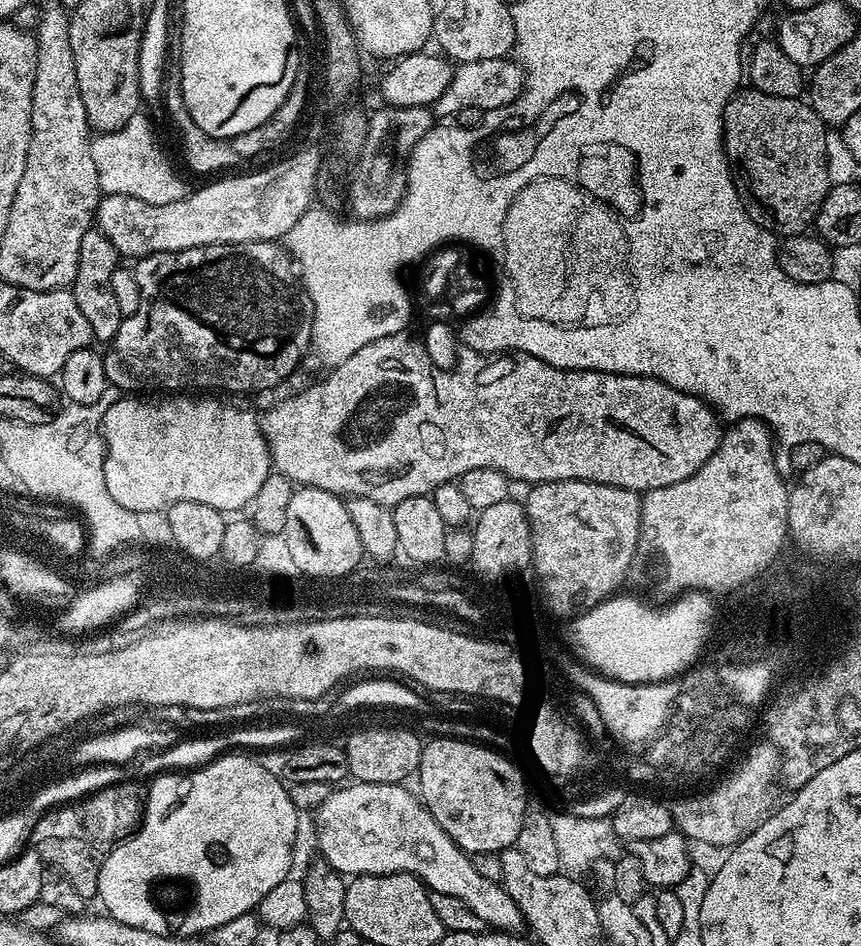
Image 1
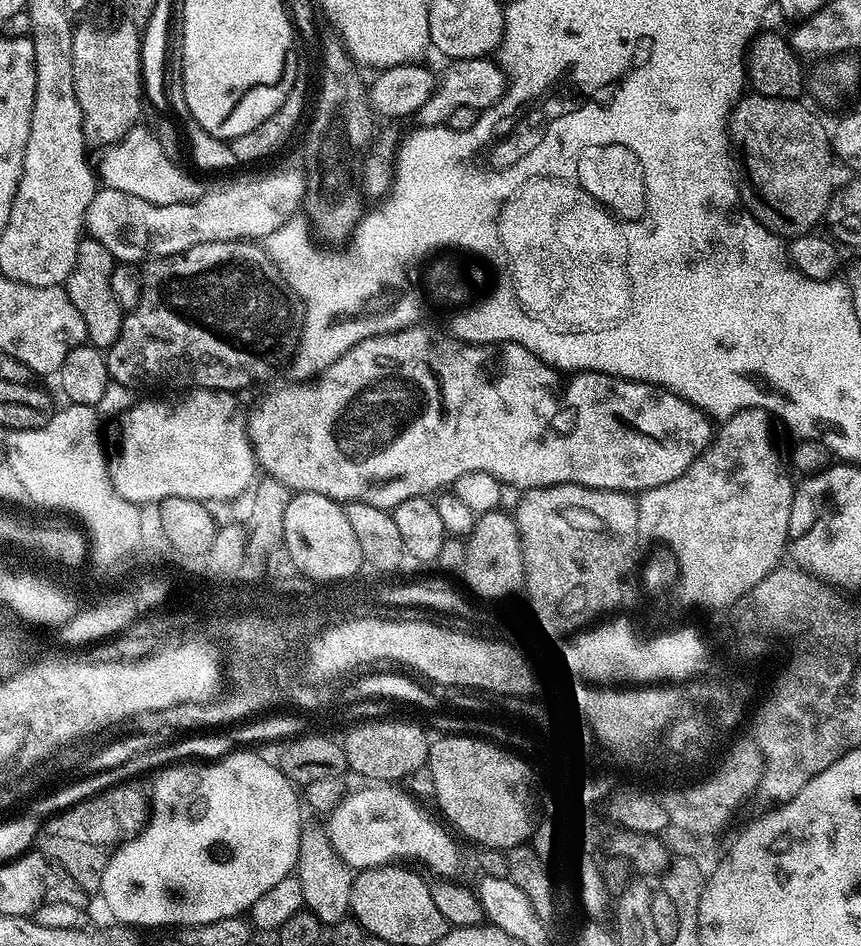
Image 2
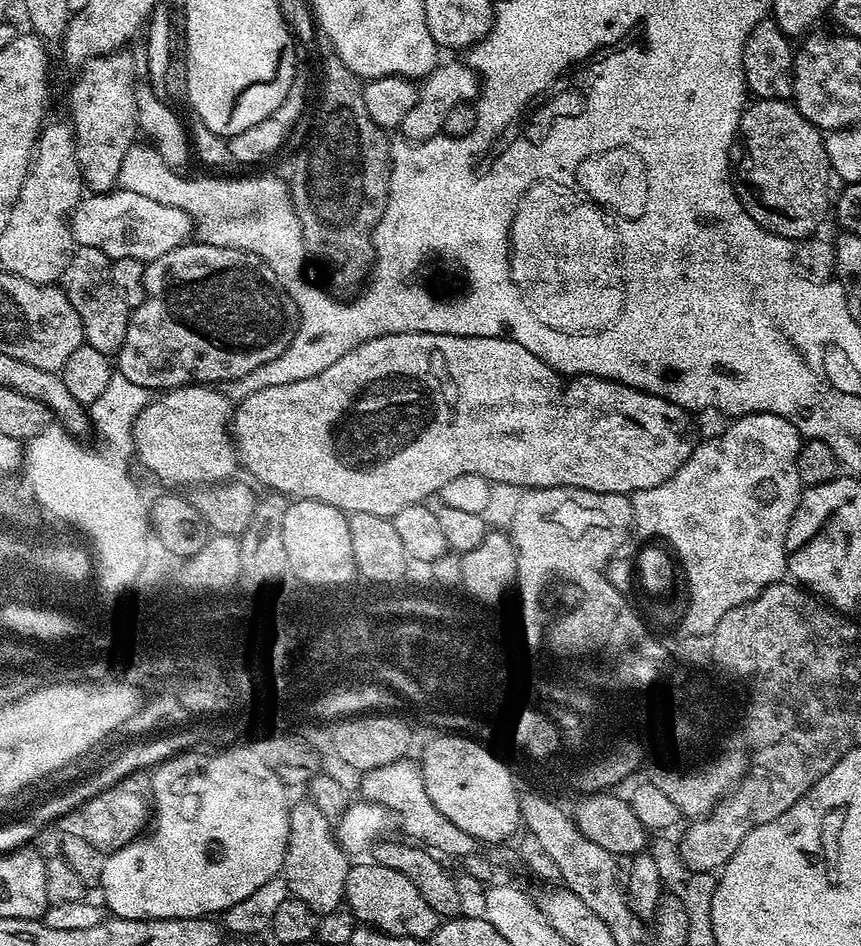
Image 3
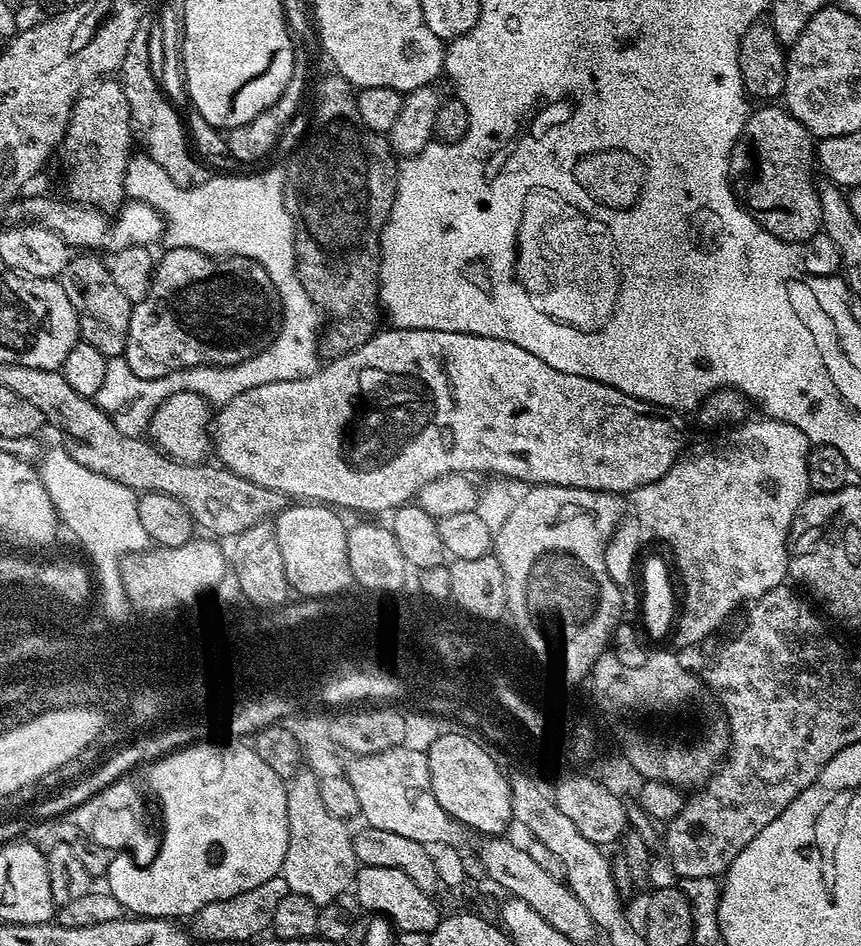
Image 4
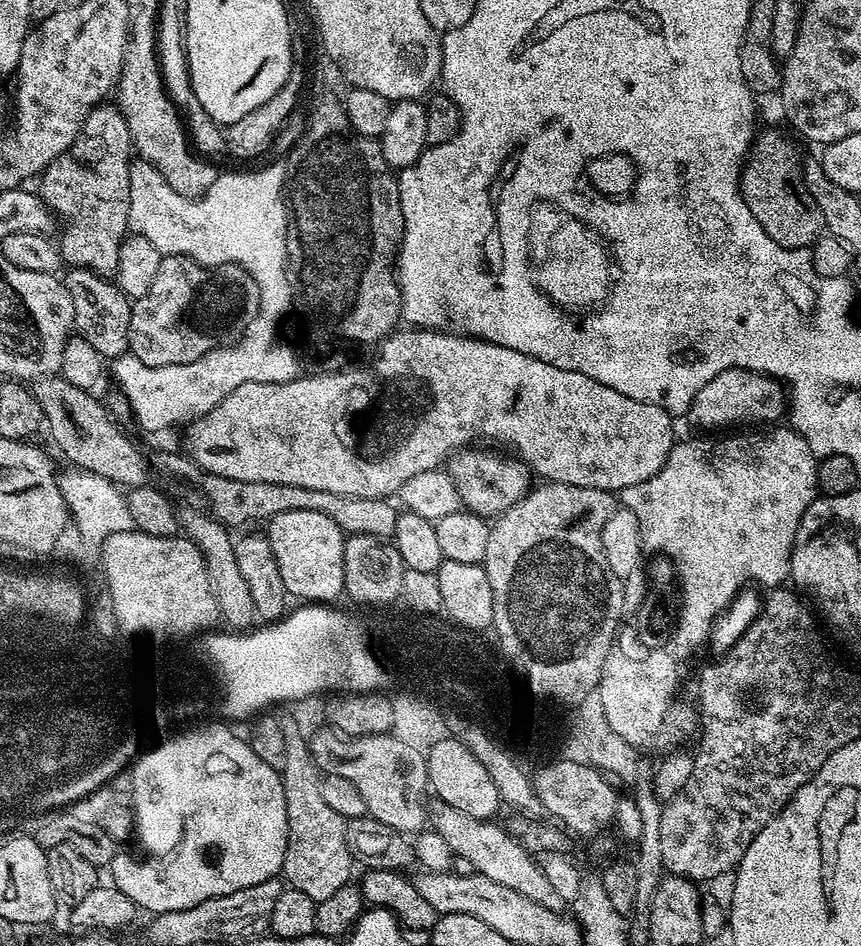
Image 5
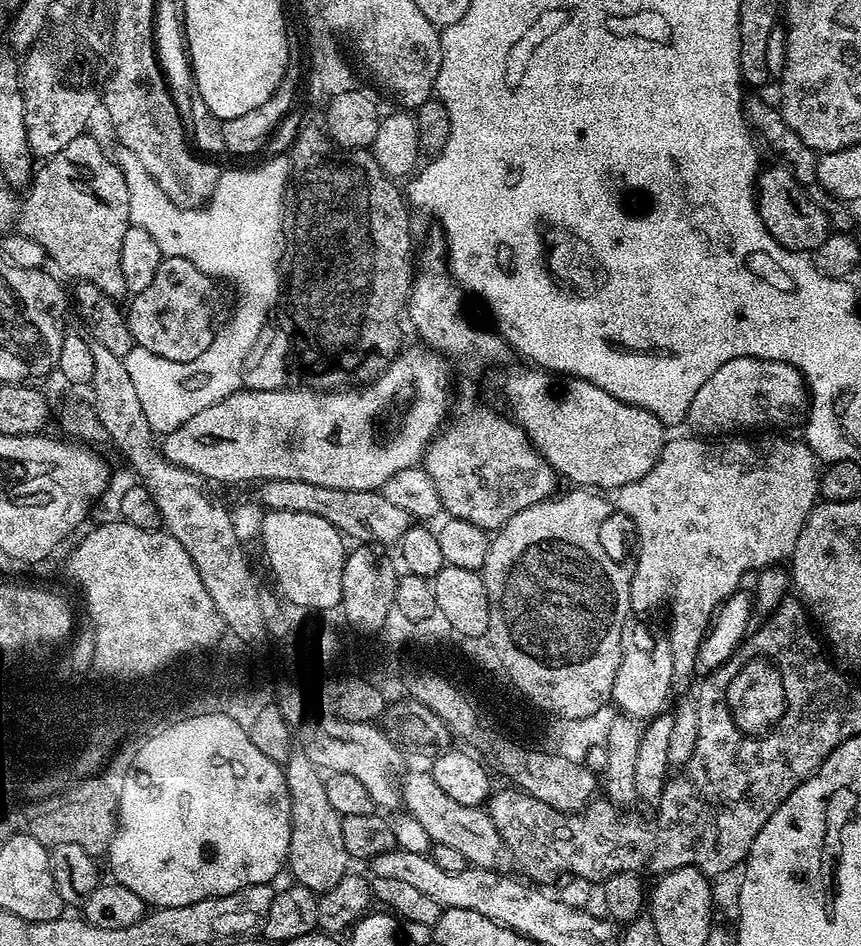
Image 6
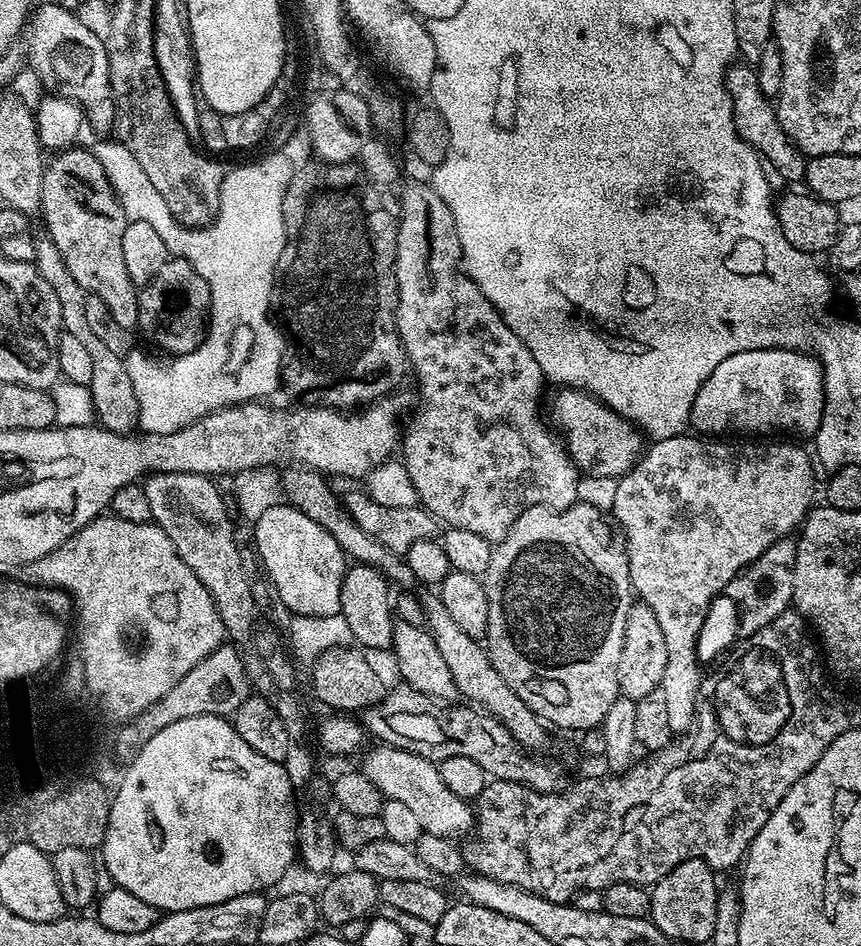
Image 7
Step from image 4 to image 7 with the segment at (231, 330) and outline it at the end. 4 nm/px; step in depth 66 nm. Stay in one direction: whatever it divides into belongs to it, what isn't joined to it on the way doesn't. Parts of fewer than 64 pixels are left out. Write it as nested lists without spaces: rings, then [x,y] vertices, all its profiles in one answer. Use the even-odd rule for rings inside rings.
[[[169,258],[166,266],[154,274],[149,284],[139,289],[140,322],[139,331],[144,331],[164,352],[173,357],[190,354],[204,340],[206,321],[210,315],[212,295],[206,278],[190,266],[190,262]]]

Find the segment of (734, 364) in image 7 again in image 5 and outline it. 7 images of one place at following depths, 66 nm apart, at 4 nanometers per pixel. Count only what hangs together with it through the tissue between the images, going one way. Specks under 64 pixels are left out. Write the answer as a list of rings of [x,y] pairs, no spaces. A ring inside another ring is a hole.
[[[731,368],[730,370],[723,371],[722,374],[715,375],[714,378],[710,380],[710,382],[702,386],[701,390],[698,390],[698,394],[694,396],[694,400],[691,402],[690,406],[688,407],[688,411],[686,413],[686,421],[688,420],[690,425],[696,428],[700,428],[702,430],[712,430],[714,428],[724,428],[720,430],[726,430],[726,429],[729,429],[729,428],[726,428],[728,426],[742,426],[744,424],[752,424],[748,426],[764,426],[767,424],[774,424],[774,423],[777,423],[778,421],[781,421],[778,419],[781,418],[783,412],[785,415],[787,406],[788,406],[788,400],[786,397],[785,389],[783,388],[783,385],[778,380],[774,379],[771,376],[765,376],[763,373],[751,372],[748,369]]]

